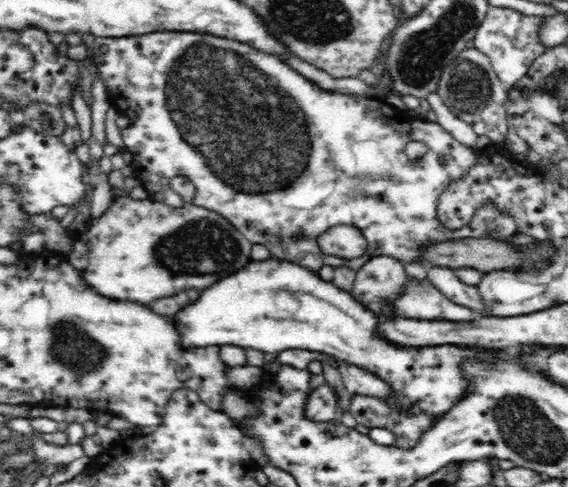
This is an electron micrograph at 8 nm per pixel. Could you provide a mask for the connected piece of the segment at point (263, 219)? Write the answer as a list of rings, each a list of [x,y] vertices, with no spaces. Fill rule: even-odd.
[[[167,30],[129,37],[96,37],[93,42],[93,55],[100,78],[106,86],[109,103],[117,110],[119,116],[127,116],[131,120],[127,127],[121,128],[121,136],[123,136],[125,149],[133,156],[131,165],[134,174],[140,178],[141,185],[147,190],[148,197],[151,200],[161,201],[171,208],[184,207],[185,202],[181,196],[169,186],[170,179],[177,177],[177,175],[183,175],[193,183],[196,189],[192,205],[219,213],[219,216],[227,219],[251,243],[265,245],[269,249],[270,255],[275,258],[302,265],[314,272],[318,272],[325,265],[331,265],[333,268],[350,267],[357,271],[371,257],[379,257],[379,255],[391,256],[399,261],[417,263],[423,245],[467,238],[483,238],[486,235],[487,226],[499,216],[499,212],[495,210],[495,206],[490,201],[483,201],[483,205],[479,205],[480,209],[476,210],[471,222],[461,229],[449,229],[439,220],[438,197],[452,181],[463,177],[472,165],[478,163],[476,152],[457,142],[451,131],[446,130],[438,123],[431,123],[426,119],[416,119],[408,112],[395,109],[384,99],[377,101],[377,99],[363,99],[363,97],[345,97],[339,93],[321,91],[315,83],[311,83],[309,79],[299,75],[289,65],[281,63],[279,59],[271,57],[269,53],[265,55],[262,51],[257,51],[246,43],[223,39],[210,33]],[[411,141],[421,142],[427,146],[428,151],[420,160],[409,160],[405,154],[406,145]],[[337,225],[351,225],[361,230],[361,234],[367,239],[367,251],[361,257],[339,259],[339,257],[323,253],[317,243],[317,237]]]

